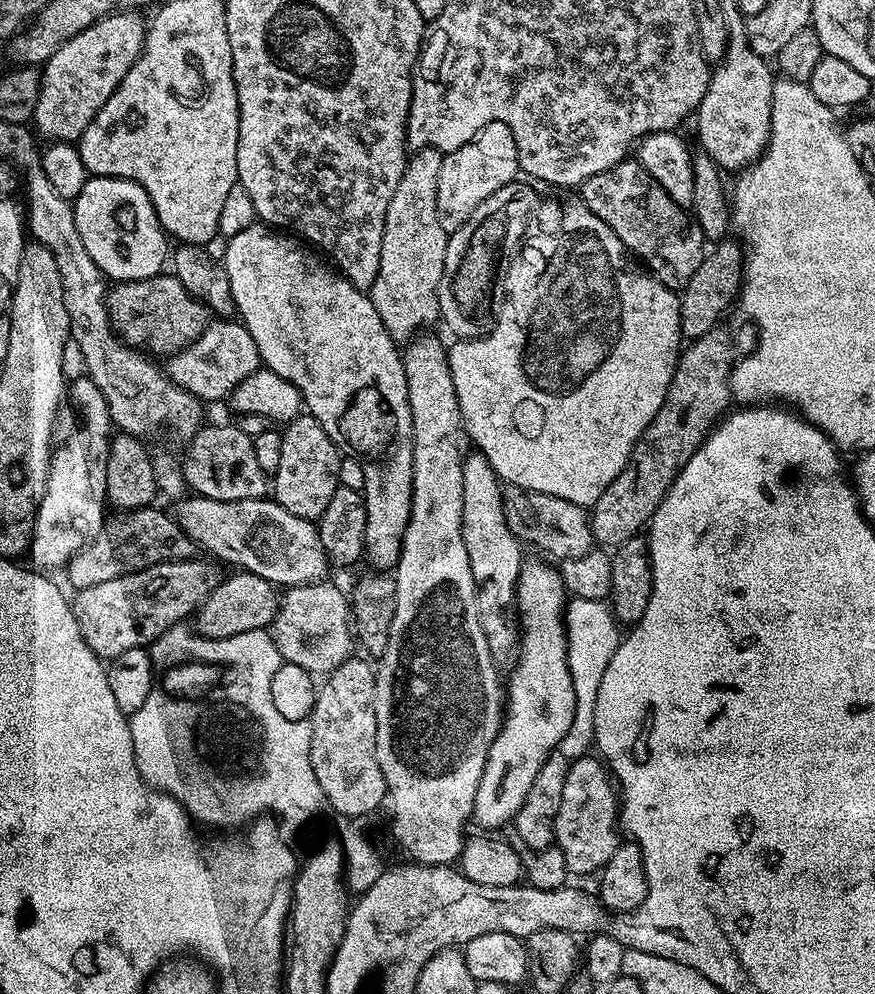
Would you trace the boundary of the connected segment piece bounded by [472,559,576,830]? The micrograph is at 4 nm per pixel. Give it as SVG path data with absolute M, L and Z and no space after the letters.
M529 559L525 562L516 587L514 612L515 615L520 615L520 620L518 619L520 654L506 676L506 707L502 712L500 733L494 738L488 751L486 766L482 770L482 782L478 782L478 794L474 796L472 807L472 820L480 823L484 827L481 829L484 830L500 828L507 820L509 823L515 817L522 802L526 802L526 794L534 782L534 774L542 770L542 762L546 762L550 753L559 749L562 738L566 738L570 730L570 722L574 722L576 703L574 702L574 682L570 678L568 665L568 634L564 629L566 607L564 583L559 571L551 563L540 560Z

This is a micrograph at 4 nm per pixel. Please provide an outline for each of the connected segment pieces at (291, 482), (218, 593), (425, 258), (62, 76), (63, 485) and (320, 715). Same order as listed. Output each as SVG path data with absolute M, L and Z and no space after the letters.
M301 414L282 428L282 455L274 474L274 499L298 518L319 521L340 487L342 453L311 414Z
M243 570L231 574L233 576L225 575L215 590L205 598L195 617L195 631L208 639L224 639L247 631L267 629L280 608L282 596L277 585L266 582L266 578L258 578L258 574Z
M437 148L415 149L405 163L394 198L390 198L390 210L386 210L380 269L370 295L382 326L397 342L413 339L427 324L437 323L440 314L438 290L450 235L438 223L438 170L443 161Z
M121 10L104 16L86 30L74 34L42 66L40 93L31 123L48 142L76 142L92 119L106 106L106 98L118 90L122 78L144 49L146 20L135 11Z
M87 378L71 381L70 398L80 407L80 412L84 417L80 420L80 429L65 442L57 447L52 455L52 463L48 469L48 485L46 494L38 508L36 522L34 524L34 534L32 535L32 547L30 549L30 561L33 569L45 574L55 573L55 568L67 569L68 564L75 558L85 546L94 542L98 538L100 531L104 529L106 513L104 508L108 504L108 491L106 490L106 462L110 458L112 449L112 438L114 435L114 425L112 415L106 406L106 398L98 386Z
M350 658L332 672L327 673L325 684L319 685L316 701L312 707L310 723L312 741L310 742L310 762L308 767L313 778L322 786L322 794L327 807L332 807L340 818L353 816L371 817L371 812L388 799L386 778L382 778L382 766L378 766L376 753L376 731L378 722L374 718L375 667L367 659Z

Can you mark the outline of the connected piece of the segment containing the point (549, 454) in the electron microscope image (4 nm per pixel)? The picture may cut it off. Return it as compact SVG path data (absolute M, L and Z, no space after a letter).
M541 199L522 243L511 253L506 265L504 305L500 308L494 330L476 340L457 339L455 343L456 345L448 348L448 365L454 378L454 390L458 394L460 419L466 429L467 439L469 436L476 443L473 445L484 455L486 462L490 462L501 481L513 488L524 488L528 492L541 492L554 498L566 498L566 502L591 506L596 503L602 490L606 490L606 486L610 486L610 482L614 482L614 478L622 474L646 426L650 426L650 422L654 422L654 414L662 410L666 390L670 390L676 361L680 359L682 351L680 297L641 267L624 247L618 234L614 234L614 230L610 230L610 226L606 226L606 222L598 218L598 214L590 211L583 200Z

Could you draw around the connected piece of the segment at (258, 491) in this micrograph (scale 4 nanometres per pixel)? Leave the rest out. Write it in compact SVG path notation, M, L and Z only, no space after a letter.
M235 423L208 427L201 427L183 453L182 467L187 487L197 496L214 498L222 502L265 499L270 492L270 476L258 463L252 437Z

